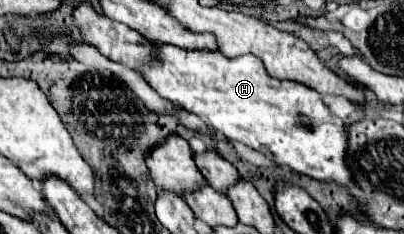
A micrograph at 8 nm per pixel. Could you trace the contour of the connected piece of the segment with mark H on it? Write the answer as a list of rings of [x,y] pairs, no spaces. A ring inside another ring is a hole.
[[[158,44],[158,68],[142,68],[146,82],[172,104],[182,106],[208,122],[230,142],[246,144],[262,152],[278,166],[320,182],[354,186],[346,164],[348,128],[322,102],[320,94],[294,80],[272,78],[264,64],[250,54],[226,58],[220,52],[184,52],[170,44]]]

